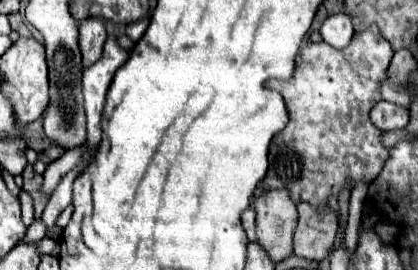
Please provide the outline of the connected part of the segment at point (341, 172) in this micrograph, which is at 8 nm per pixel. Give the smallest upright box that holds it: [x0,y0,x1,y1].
[262,26,394,212]

